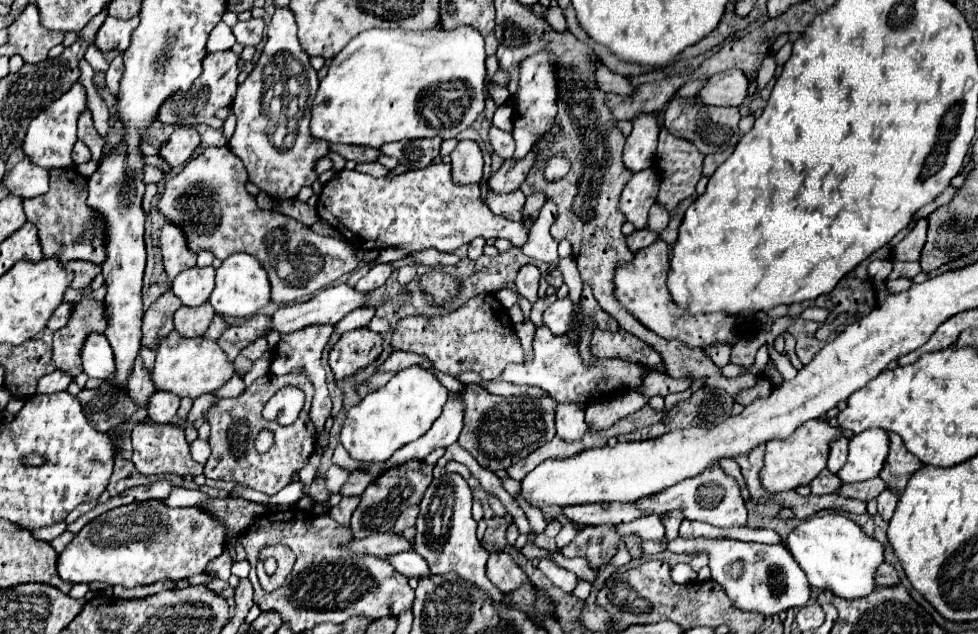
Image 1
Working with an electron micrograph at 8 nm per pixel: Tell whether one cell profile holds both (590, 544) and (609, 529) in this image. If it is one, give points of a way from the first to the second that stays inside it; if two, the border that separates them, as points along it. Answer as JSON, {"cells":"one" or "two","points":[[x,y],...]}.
{"cells":"one","points":[[597,532]]}

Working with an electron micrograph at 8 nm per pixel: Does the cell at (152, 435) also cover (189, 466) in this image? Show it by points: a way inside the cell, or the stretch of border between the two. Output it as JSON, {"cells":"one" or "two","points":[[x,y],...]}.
{"cells":"one","points":[[158,443]]}

